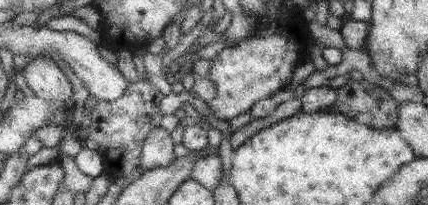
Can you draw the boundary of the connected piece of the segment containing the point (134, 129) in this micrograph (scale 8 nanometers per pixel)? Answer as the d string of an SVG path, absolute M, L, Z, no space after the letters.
M147 80L128 82L121 97L115 101L97 101L92 112L89 112L91 122L82 131L85 139L93 139L99 145L97 150L104 159L104 173L112 183L116 181L129 181L137 179L146 170L140 166L140 153L145 138L158 128L163 115L160 114L159 104L164 93L159 91Z

